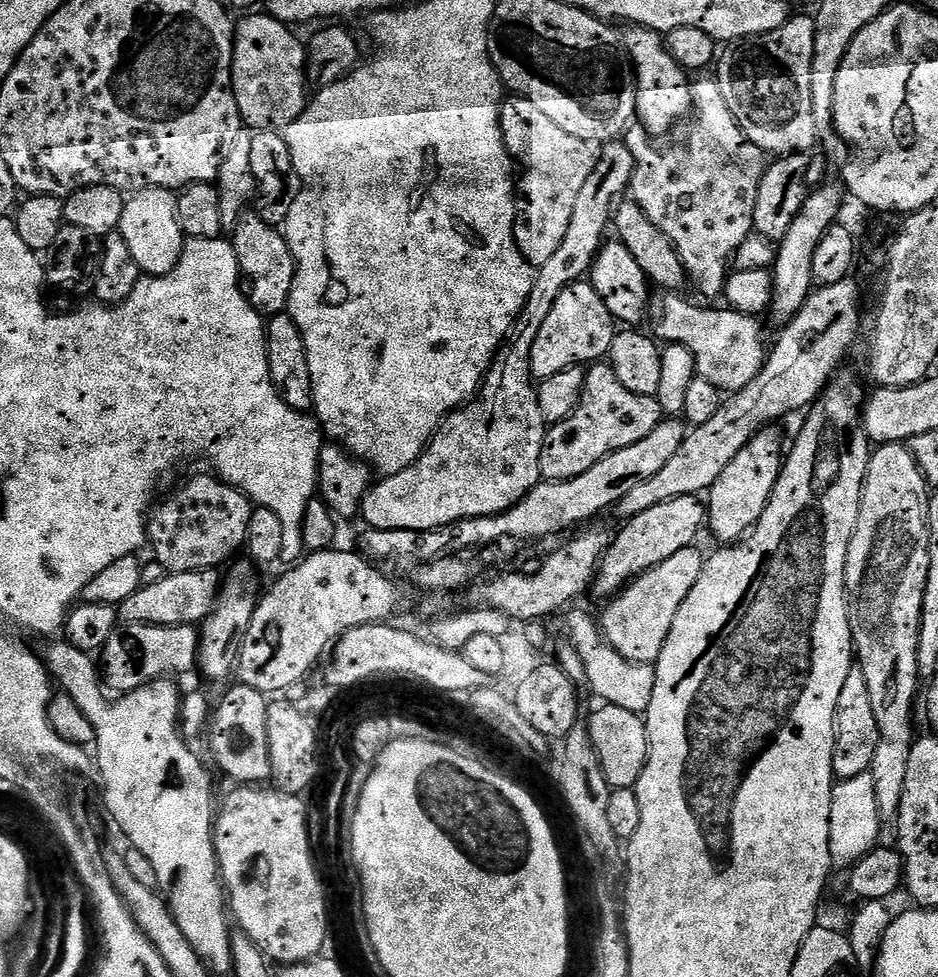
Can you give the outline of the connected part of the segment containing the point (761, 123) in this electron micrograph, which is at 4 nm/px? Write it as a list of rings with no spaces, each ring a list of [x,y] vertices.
[[[793,15],[782,27],[770,34],[748,36],[745,40],[729,43],[725,47],[728,49],[725,52],[723,49],[715,65],[714,79],[722,90],[722,98],[726,98],[730,114],[744,131],[744,137],[769,157],[808,154],[816,148],[818,111],[814,108],[814,98],[811,96],[811,60],[814,58],[815,33],[816,22],[811,15]]]

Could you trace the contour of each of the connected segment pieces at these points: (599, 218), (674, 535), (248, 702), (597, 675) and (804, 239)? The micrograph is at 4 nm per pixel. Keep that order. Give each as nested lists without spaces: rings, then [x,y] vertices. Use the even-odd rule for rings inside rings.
[[[623,139],[609,140],[599,149],[594,170],[590,178],[586,178],[586,186],[582,186],[578,199],[574,202],[574,214],[570,214],[570,230],[566,230],[566,238],[562,238],[562,246],[558,246],[558,251],[551,256],[550,262],[546,262],[546,266],[536,272],[530,298],[516,320],[516,325],[508,333],[507,340],[496,351],[488,374],[480,385],[480,391],[440,423],[440,429],[434,433],[423,454],[409,468],[373,483],[360,506],[360,516],[368,523],[369,529],[378,532],[432,532],[436,528],[456,524],[459,520],[499,516],[501,512],[513,508],[532,487],[541,483],[540,459],[544,449],[546,425],[542,418],[542,410],[538,410],[538,398],[530,366],[530,350],[534,350],[534,338],[538,338],[542,322],[546,322],[554,302],[558,302],[558,294],[562,294],[566,286],[577,283],[583,277],[580,275],[583,272],[585,275],[591,269],[593,259],[605,241],[604,231],[610,228],[614,205],[623,197],[620,196],[623,192],[625,195],[629,191],[635,165]]]
[[[683,496],[670,502],[658,502],[650,510],[642,510],[634,518],[623,521],[624,529],[613,535],[612,545],[600,559],[600,568],[592,582],[591,591],[600,596],[615,597],[624,591],[637,576],[650,571],[654,566],[674,558],[678,550],[693,547],[697,543],[696,535],[706,524],[706,504],[700,496]]]
[[[236,682],[231,685],[232,689],[220,700],[220,705],[215,705],[214,722],[216,718],[216,744],[220,747],[220,768],[236,780],[240,786],[260,786],[272,775],[272,762],[270,760],[270,738],[268,737],[268,706],[269,697],[258,689],[249,685]]]
[[[572,612],[568,616],[568,632],[571,643],[580,649],[580,656],[586,666],[588,675],[588,688],[596,696],[601,696],[601,701],[622,706],[631,712],[647,713],[650,706],[650,698],[654,694],[654,682],[656,681],[656,669],[651,664],[636,664],[633,660],[627,660],[612,649],[612,645],[602,642],[600,625],[588,612]]]
[[[826,182],[811,191],[804,200],[803,208],[790,222],[790,230],[778,242],[776,250],[776,262],[772,265],[772,307],[770,316],[777,320],[780,326],[789,324],[802,310],[802,306],[808,301],[814,291],[814,250],[818,250],[818,242],[837,223],[839,212],[842,208],[843,187],[839,184]]]

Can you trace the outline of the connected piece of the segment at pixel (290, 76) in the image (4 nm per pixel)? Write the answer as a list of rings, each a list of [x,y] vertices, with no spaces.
[[[248,14],[244,21],[237,23],[234,28],[234,39],[231,41],[232,44],[232,61],[230,60],[230,67],[232,69],[232,93],[234,94],[234,102],[238,106],[240,111],[240,119],[245,125],[249,124],[249,129],[257,132],[271,132],[273,130],[283,130],[289,128],[296,119],[304,113],[305,108],[310,103],[309,93],[304,93],[306,89],[306,48],[300,45],[300,40],[295,36],[293,29],[289,25],[285,24],[284,21],[276,19],[271,14],[263,14],[264,16],[256,16],[260,14]]]

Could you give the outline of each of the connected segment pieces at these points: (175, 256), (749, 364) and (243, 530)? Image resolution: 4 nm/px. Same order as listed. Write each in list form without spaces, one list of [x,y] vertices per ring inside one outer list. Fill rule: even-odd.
[[[143,188],[124,201],[118,236],[126,242],[144,276],[165,276],[180,260],[186,237],[180,228],[176,202],[177,197],[167,188]]]
[[[668,294],[661,302],[660,309],[656,312],[656,325],[650,329],[651,335],[657,341],[668,344],[684,344],[696,359],[696,371],[708,382],[714,382],[714,386],[720,388],[721,393],[731,394],[741,392],[764,368],[766,359],[766,344],[764,348],[764,332],[760,329],[761,321],[755,316],[747,316],[741,312],[733,312],[720,308],[699,308],[688,300],[683,300],[683,295]]]
[[[192,476],[169,500],[162,500],[151,509],[148,540],[165,573],[219,569],[220,564],[227,565],[237,555],[235,552],[247,545],[254,505],[219,476]]]

